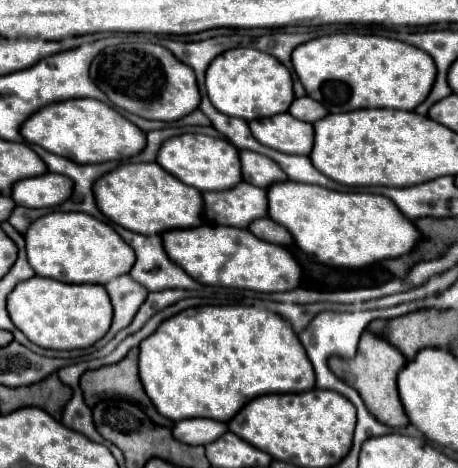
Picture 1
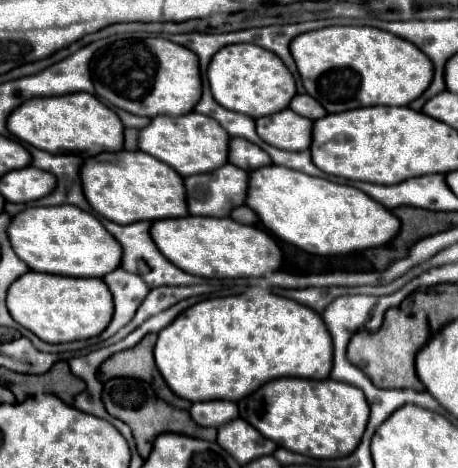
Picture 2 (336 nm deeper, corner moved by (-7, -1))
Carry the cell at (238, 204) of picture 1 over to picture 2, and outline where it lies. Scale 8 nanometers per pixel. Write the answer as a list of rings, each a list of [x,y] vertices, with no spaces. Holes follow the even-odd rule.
[[[227,163],[215,173],[203,177],[187,177],[187,205],[191,215],[229,217],[235,207],[241,207],[247,197],[247,171]]]

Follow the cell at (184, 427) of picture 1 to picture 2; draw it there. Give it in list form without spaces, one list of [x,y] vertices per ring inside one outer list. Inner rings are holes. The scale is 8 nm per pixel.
[[[203,401],[191,405],[191,417],[201,427],[221,427],[237,419],[239,409],[233,401]]]

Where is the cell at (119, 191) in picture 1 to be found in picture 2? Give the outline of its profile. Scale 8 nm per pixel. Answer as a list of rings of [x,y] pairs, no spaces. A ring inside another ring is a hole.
[[[143,151],[101,153],[97,157],[85,159],[81,169],[81,183],[89,205],[99,215],[119,225],[189,215],[183,177],[179,177],[169,165],[155,161],[155,157]]]

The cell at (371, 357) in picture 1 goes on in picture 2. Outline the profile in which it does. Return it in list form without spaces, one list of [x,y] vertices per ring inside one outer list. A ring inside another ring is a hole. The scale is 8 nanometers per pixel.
[[[399,309],[385,313],[383,325],[375,333],[355,333],[347,347],[347,359],[359,367],[379,389],[413,389],[423,391],[421,381],[415,375],[415,355],[431,339],[427,319],[423,315],[405,317]]]

